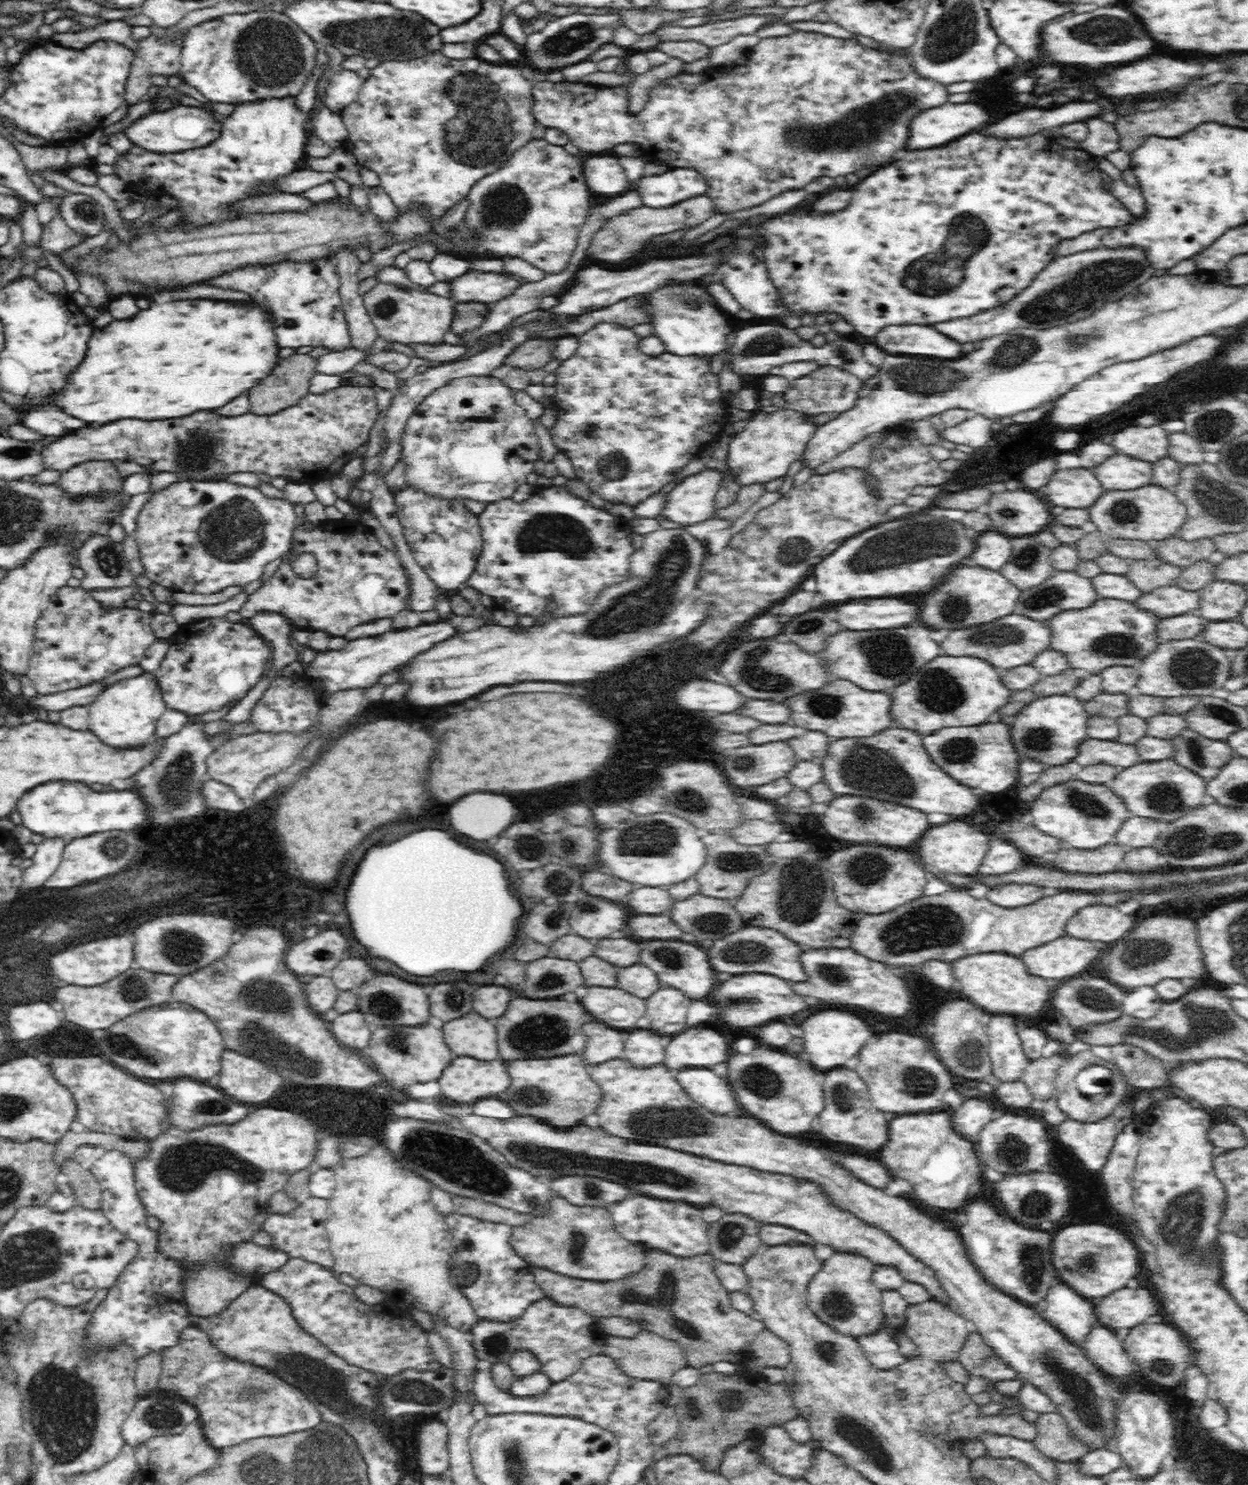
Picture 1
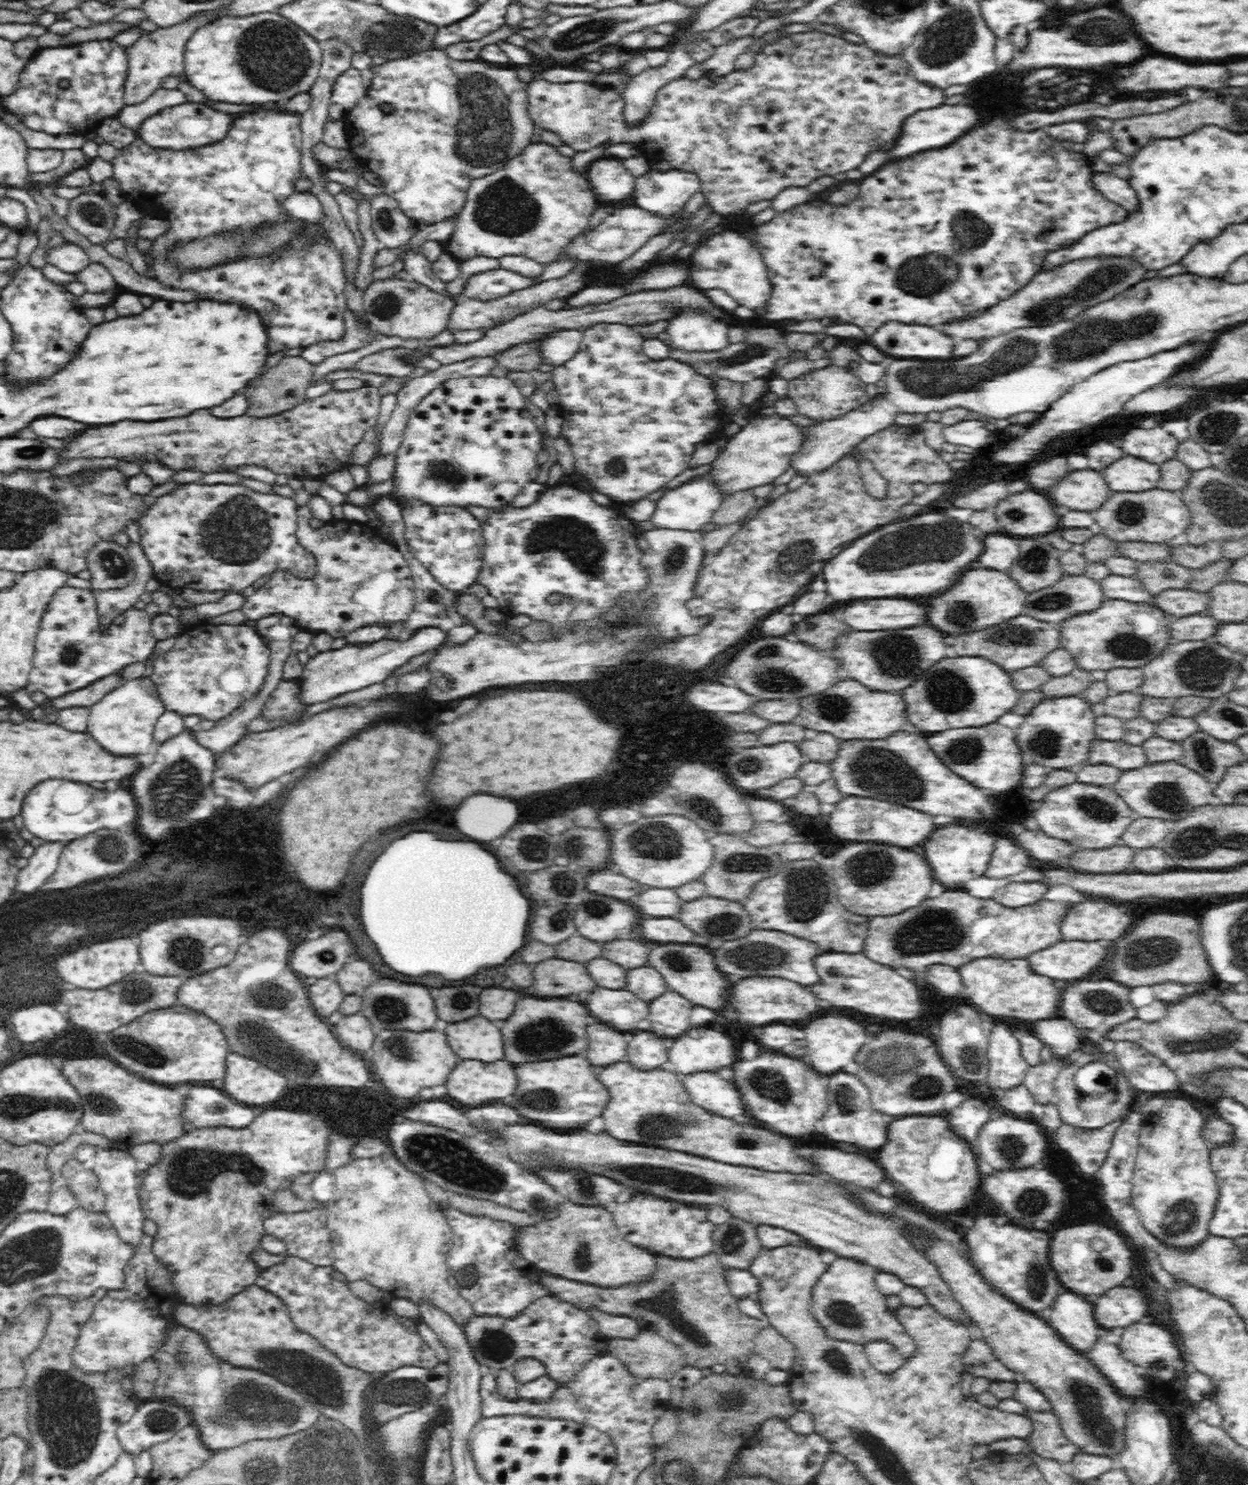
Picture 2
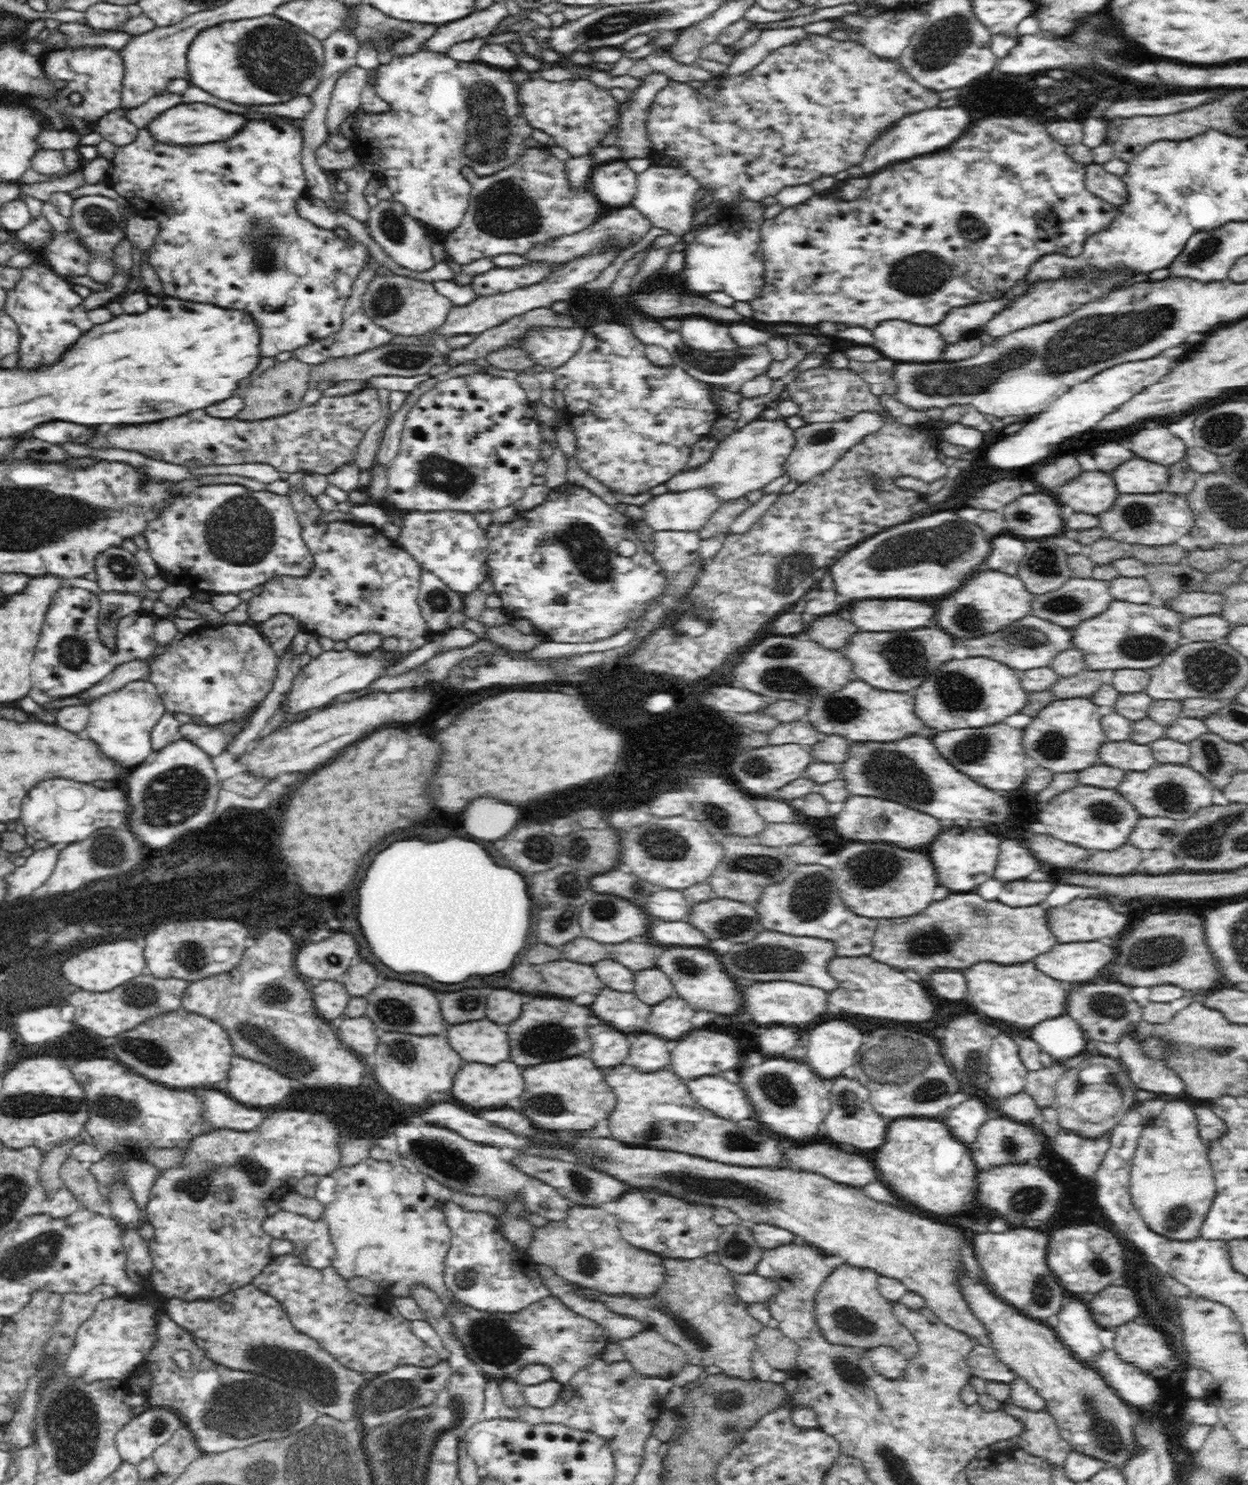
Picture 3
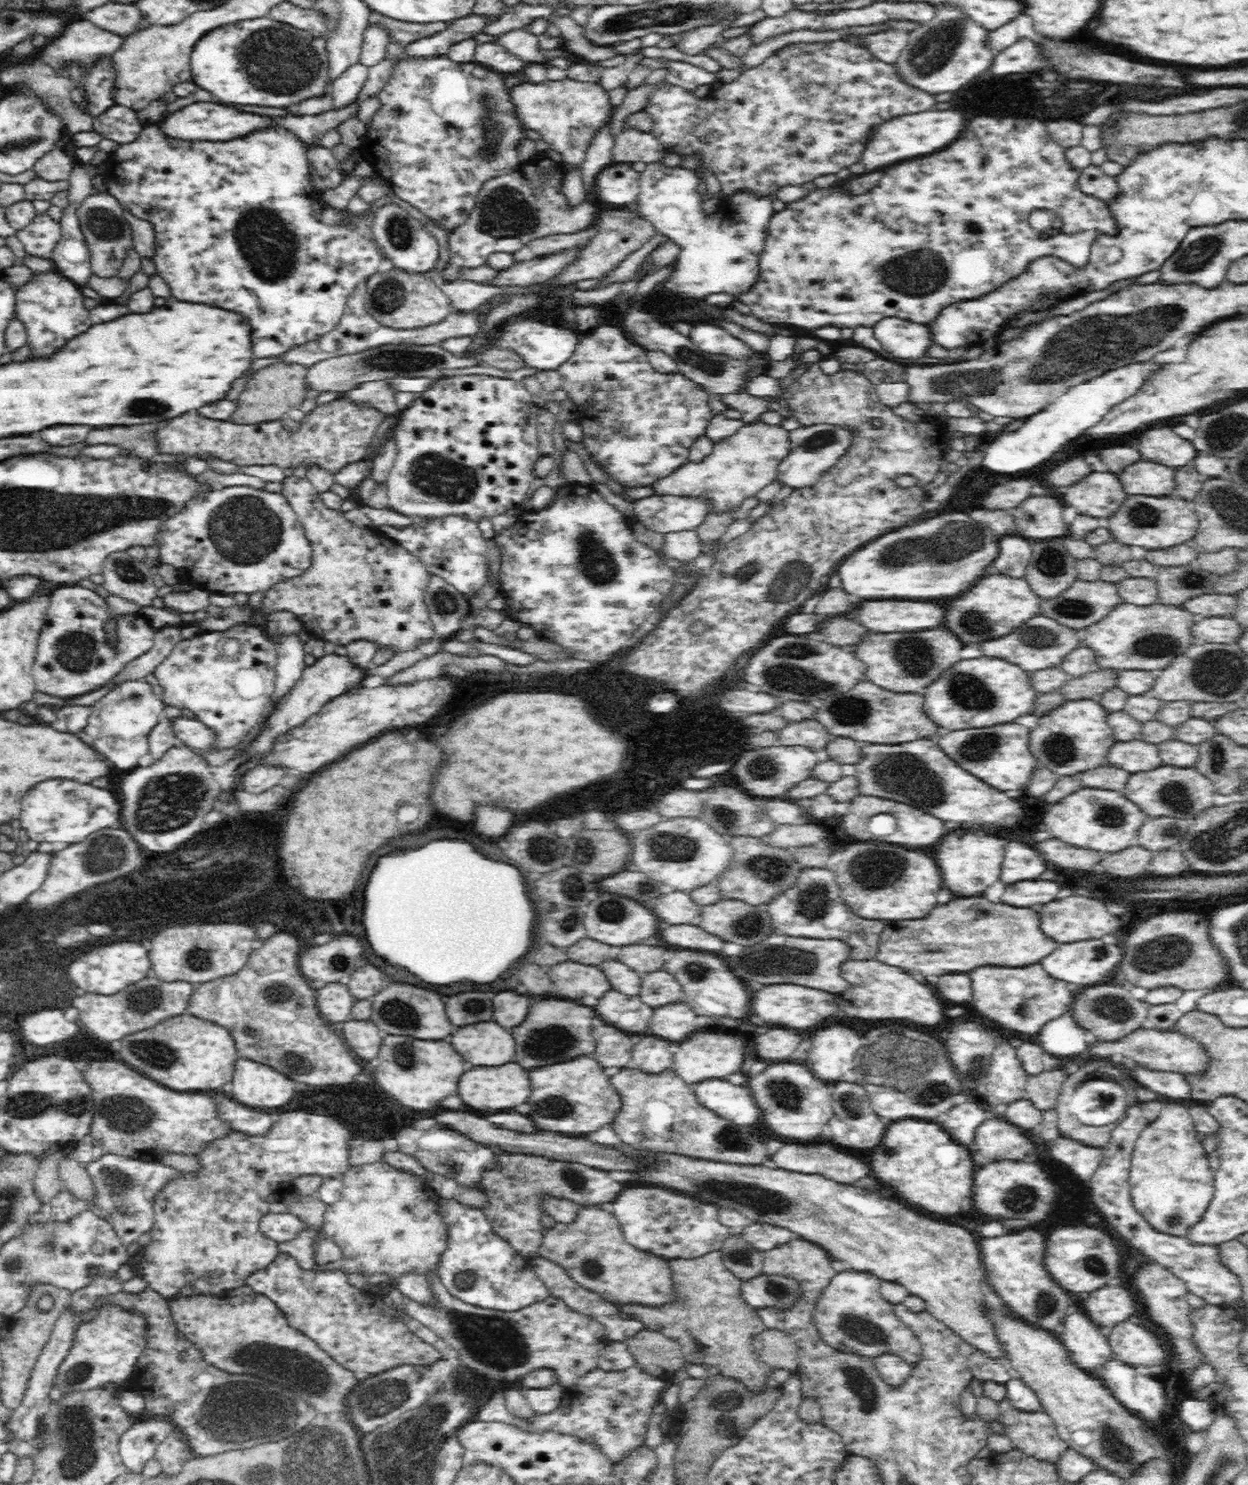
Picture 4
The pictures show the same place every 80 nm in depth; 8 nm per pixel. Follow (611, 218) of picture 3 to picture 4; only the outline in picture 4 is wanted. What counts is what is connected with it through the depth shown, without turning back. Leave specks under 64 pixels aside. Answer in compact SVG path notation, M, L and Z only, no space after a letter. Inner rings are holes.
M595 225L572 234L551 234L539 239L527 242L521 249L515 250L512 260L515 264L519 262L535 259L558 252L559 250L569 249L576 245L586 246L589 240L597 233Z

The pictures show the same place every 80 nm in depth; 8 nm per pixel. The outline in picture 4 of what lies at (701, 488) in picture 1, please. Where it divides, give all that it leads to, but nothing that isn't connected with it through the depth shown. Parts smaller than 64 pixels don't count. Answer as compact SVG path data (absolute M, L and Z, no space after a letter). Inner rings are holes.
M648 496L634 503L634 514L647 530L670 534L670 532L696 530L705 516L709 504L699 498L684 496Z

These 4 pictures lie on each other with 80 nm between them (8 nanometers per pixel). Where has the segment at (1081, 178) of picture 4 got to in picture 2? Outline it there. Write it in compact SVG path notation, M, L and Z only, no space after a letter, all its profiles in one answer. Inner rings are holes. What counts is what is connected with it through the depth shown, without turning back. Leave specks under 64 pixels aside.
M1092 170L1089 181L1110 202L1123 206L1127 211L1137 209L1135 192L1126 180L1117 177L1114 173Z

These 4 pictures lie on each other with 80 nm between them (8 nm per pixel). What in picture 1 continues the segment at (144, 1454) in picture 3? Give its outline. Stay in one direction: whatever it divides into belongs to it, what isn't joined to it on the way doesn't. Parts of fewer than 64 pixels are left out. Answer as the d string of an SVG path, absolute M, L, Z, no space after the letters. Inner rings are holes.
M153 1393L136 1401L130 1417L120 1428L120 1435L122 1435L125 1445L135 1449L142 1447L142 1444L146 1445L150 1440L180 1434L188 1424L196 1420L198 1420L198 1412L190 1404L170 1394Z

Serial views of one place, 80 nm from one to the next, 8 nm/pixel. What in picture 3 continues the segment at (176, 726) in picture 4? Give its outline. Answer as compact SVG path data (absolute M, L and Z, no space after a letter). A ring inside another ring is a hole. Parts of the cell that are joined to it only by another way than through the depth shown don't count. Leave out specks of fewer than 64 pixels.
M186 722L178 727L181 738L198 746L210 757L222 754L226 745L230 744L240 730L241 725L230 725L229 722L218 727Z

